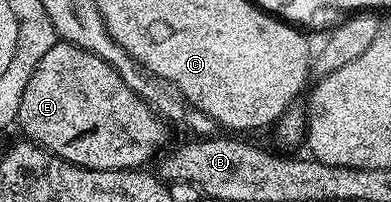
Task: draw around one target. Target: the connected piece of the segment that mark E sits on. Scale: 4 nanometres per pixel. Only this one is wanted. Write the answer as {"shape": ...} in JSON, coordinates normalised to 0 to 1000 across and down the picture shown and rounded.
{"shape":[[[153,198],[87,337],[46,515],[41,609],[72,698],[230,842],[358,837],[430,718],[430,609],[320,416],[281,317]]]}

